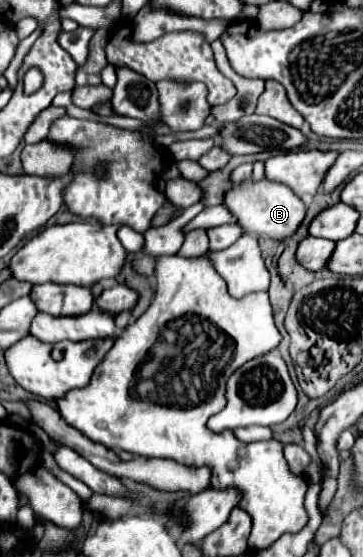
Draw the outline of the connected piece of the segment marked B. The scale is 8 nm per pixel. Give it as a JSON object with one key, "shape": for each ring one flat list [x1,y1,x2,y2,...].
{"shape":[[265,179,257,181,257,183,247,181,245,185,229,189,225,193,225,205,237,217,237,223,247,233,257,233,261,237,269,237,275,241,283,241,283,239,289,239,291,235,295,235,307,213,305,203,289,187,285,187,281,183,271,183]]}

